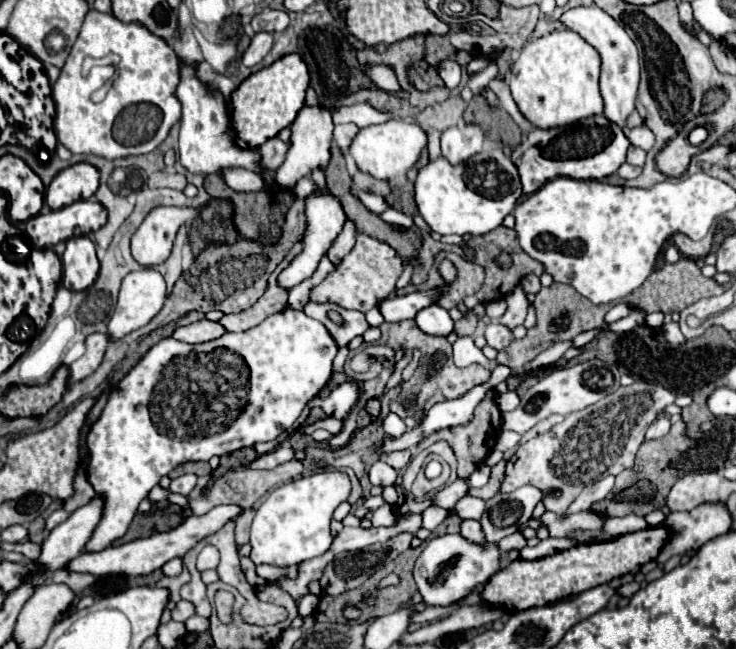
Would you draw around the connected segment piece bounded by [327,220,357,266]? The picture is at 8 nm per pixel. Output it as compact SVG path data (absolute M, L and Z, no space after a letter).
M347 220L347 224L345 224L345 228L341 230L341 234L337 236L337 240L333 242L333 248L329 250L329 260L337 266L349 252L351 252L351 248L355 246L355 226L353 226L353 222L351 220Z

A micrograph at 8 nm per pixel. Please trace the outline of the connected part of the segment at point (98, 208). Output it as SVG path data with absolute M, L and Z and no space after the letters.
M77 200L27 220L25 232L35 248L51 248L75 236L87 236L107 222L107 210L95 200Z

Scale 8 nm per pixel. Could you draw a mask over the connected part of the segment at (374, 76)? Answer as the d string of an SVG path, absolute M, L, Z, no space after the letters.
M369 64L369 66L367 66L367 76L373 80L373 84L375 84L377 88L381 88L381 90L385 90L385 92L399 92L399 90L401 90L393 66Z

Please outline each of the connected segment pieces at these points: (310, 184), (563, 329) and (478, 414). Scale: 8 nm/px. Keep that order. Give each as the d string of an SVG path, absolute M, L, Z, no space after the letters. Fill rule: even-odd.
M301 178L301 180L295 184L293 192L295 192L295 196L305 198L305 196L309 196L309 192L313 192L313 188L319 188L319 186L317 186L311 178Z
M555 282L549 288L541 288L533 300L537 324L527 332L527 336L523 340L513 340L509 344L509 348L501 350L497 356L497 362L509 364L509 368L513 368L513 372L523 372L523 366L527 362L531 362L539 352L549 348L551 344L563 342L563 340L573 340L577 334L581 334L585 330L595 330L595 328L603 326L603 316L609 310L609 306L613 306L613 304L601 304L601 306L593 304L591 300L581 296L577 290L573 290L573 286L569 286L569 284Z
M487 392L485 398L477 404L477 408L473 412L473 420L469 424L465 424L465 426L453 426L453 428L445 428L445 430L437 430L437 432L425 436L419 442L417 450L423 450L423 448L427 448L429 444L433 444L437 440L447 440L449 446L453 448L455 456L457 456L457 462L459 462L457 474L461 478L467 478L487 458L487 452L489 452L489 448L493 448L493 442L495 442L495 436L499 434L499 430L501 430L501 410L497 408L495 394L493 392ZM493 418L495 418L495 428L493 428Z

